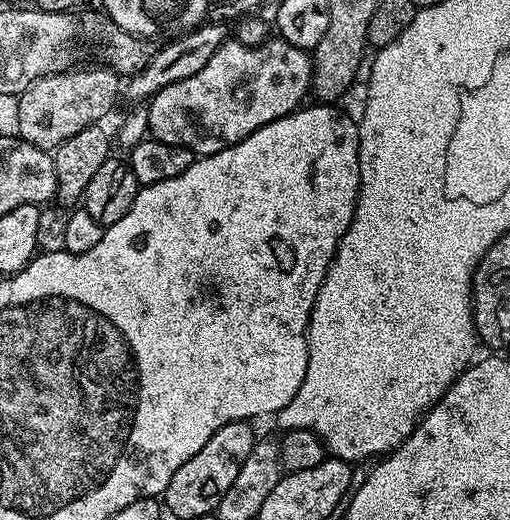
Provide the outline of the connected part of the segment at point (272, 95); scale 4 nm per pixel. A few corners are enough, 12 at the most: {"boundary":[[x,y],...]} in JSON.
{"boundary":[[229,39],[148,99],[153,139],[218,153],[310,96],[312,56]]}

